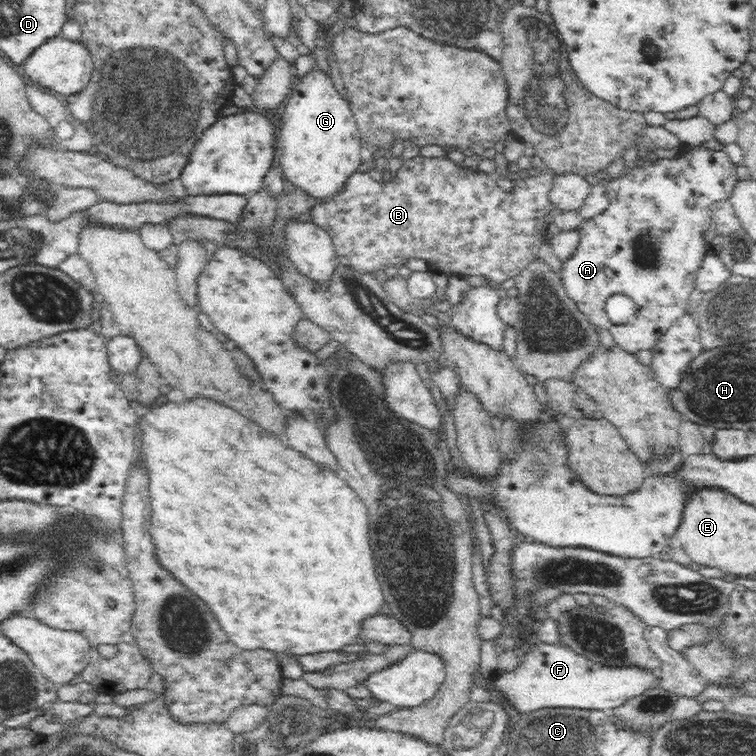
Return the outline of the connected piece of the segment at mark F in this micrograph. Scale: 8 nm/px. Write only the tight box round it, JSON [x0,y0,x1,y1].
[494,642,662,714]

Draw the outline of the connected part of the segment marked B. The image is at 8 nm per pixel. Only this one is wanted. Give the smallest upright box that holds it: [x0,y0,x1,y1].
[307,155,557,286]

